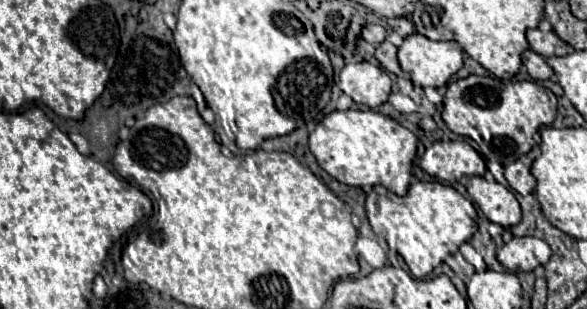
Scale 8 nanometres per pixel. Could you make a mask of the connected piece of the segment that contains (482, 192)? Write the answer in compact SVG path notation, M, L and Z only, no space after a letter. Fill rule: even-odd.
M470 177L468 195L480 207L480 211L502 227L514 227L522 219L522 209L518 199L510 189L496 181L488 181L484 177Z

